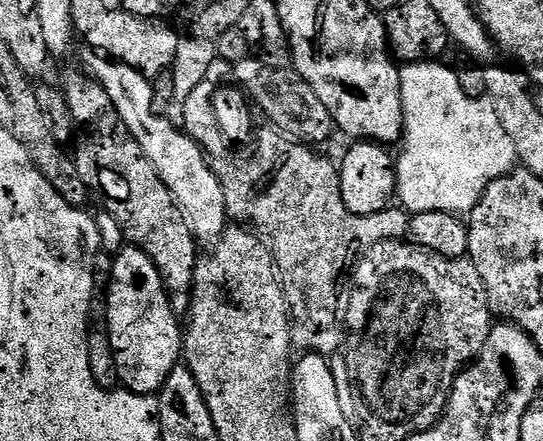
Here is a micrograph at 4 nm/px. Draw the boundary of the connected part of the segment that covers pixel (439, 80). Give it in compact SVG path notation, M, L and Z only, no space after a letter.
M442 62L413 65L414 88L418 91L418 133L400 156L396 193L397 199L402 199L401 207L410 214L466 214L469 208L477 209L491 185L515 171L514 163L520 156L515 137L506 133L496 104L469 96L459 74L438 63Z

